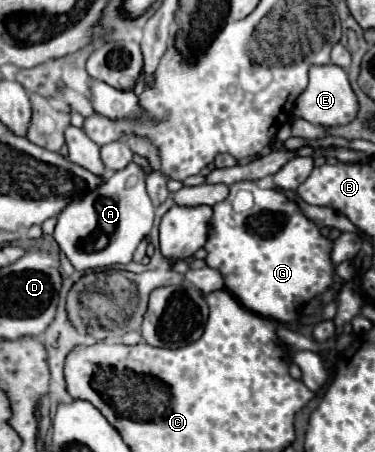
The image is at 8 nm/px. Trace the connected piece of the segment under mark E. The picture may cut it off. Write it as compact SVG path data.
M332 63L322 65L322 67L312 67L308 87L296 99L294 115L310 121L314 125L338 127L338 125L348 125L356 117L356 113L358 113L358 99L350 87L346 71L338 65L332 65Z

